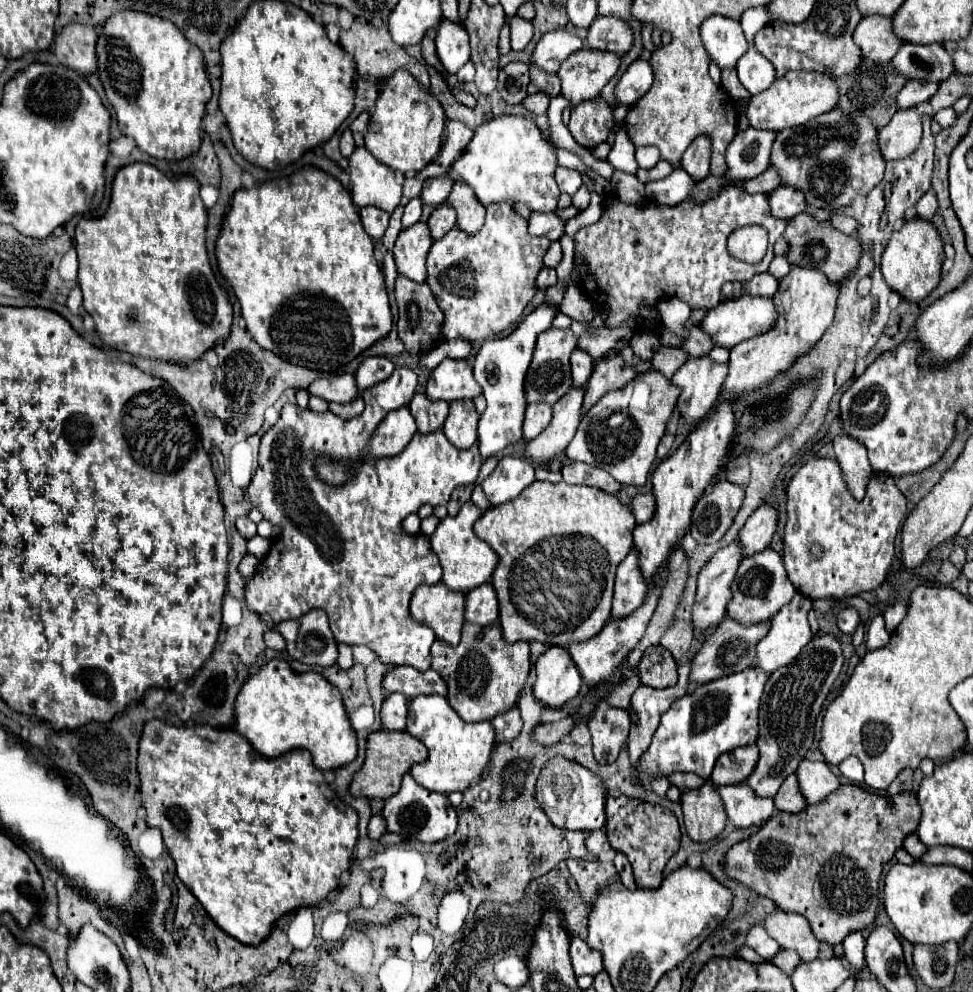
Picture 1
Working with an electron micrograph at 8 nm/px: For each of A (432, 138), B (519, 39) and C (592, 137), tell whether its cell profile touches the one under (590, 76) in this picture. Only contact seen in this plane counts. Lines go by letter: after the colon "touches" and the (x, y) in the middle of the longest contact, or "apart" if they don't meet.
A: apart
B: apart
C: touches (584, 102)

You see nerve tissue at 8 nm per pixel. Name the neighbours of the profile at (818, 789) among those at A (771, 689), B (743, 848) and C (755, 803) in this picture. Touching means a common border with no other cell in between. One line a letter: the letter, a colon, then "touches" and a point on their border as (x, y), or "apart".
A: touches (798, 766)
B: touches (824, 799)
C: apart

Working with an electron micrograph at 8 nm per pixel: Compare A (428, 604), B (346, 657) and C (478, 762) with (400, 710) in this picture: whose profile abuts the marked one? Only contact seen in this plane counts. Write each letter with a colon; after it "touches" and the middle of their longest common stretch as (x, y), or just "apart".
A: apart
B: apart
C: touches (407, 714)

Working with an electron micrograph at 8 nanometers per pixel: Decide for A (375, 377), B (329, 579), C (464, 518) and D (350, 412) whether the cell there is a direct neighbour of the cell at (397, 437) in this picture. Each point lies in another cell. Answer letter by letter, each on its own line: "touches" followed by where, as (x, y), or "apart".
A: apart
B: touches (385, 456)
C: apart
D: apart

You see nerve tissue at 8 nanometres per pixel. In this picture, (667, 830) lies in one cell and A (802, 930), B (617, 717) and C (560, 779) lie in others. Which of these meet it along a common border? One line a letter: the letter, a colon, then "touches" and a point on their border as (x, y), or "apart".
A: apart
B: apart
C: touches (605, 811)

